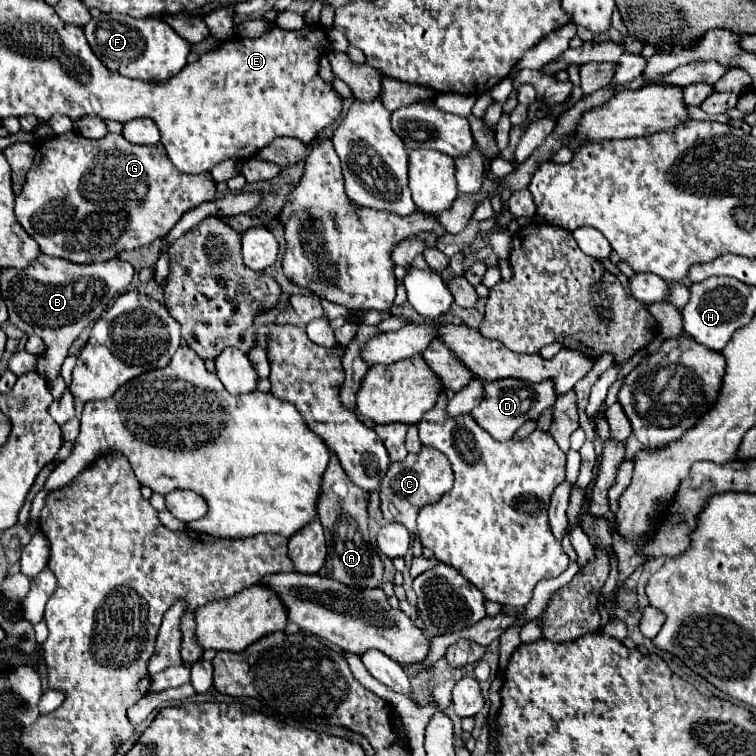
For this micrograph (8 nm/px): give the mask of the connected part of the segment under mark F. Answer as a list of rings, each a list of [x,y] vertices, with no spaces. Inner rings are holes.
[[[106,12],[100,14],[100,18],[92,18],[84,26],[86,40],[104,66],[120,76],[126,78],[138,78],[148,82],[164,82],[176,76],[184,66],[186,58],[190,54],[188,40],[182,40],[164,20],[158,18],[132,18],[126,14]]]

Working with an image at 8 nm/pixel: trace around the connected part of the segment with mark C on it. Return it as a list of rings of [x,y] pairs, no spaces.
[[[422,446],[418,454],[408,454],[402,462],[392,462],[384,480],[380,482],[382,514],[388,522],[402,522],[412,534],[416,532],[416,514],[422,506],[438,502],[454,484],[452,468],[444,454],[434,448]]]

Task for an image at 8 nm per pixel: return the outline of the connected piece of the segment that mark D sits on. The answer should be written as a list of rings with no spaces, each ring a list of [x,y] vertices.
[[[504,378],[504,380],[496,380],[496,382],[490,382],[490,384],[484,384],[484,388],[486,388],[486,398],[470,414],[498,442],[510,440],[514,436],[514,432],[522,424],[526,424],[528,420],[538,420],[540,414],[546,408],[554,406],[554,402],[558,398],[558,392],[556,392],[552,380],[530,384],[528,380]]]

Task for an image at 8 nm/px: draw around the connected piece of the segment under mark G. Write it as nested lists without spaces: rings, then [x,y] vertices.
[[[70,132],[38,144],[36,160],[28,170],[22,194],[16,196],[16,218],[46,256],[64,258],[76,264],[92,264],[106,262],[122,250],[134,250],[164,238],[184,212],[196,208],[196,204],[214,200],[214,194],[216,182],[210,172],[182,174],[168,160],[162,144],[138,146],[124,140],[122,134],[88,140],[78,132]]]

